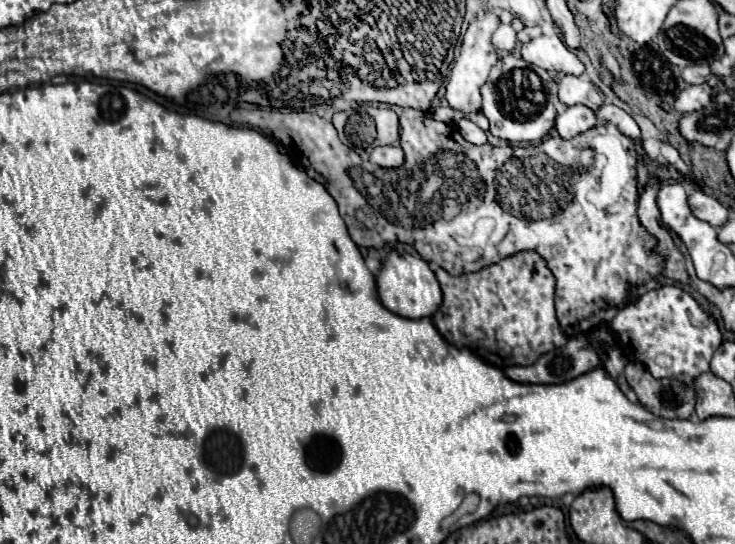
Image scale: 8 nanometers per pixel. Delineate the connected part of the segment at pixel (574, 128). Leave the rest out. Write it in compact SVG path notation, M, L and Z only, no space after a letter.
M574 105L574 107L566 107L562 113L556 115L554 119L554 131L562 137L562 139L572 139L580 133L584 133L586 129L598 125L596 115L592 109L584 107L584 105Z

